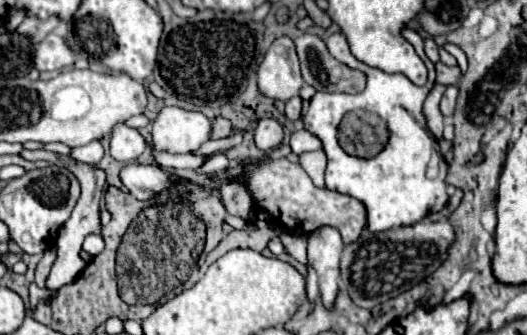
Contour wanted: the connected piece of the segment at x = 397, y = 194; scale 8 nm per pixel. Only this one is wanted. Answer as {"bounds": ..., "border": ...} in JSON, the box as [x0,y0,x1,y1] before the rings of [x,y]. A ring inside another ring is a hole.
{"bounds":[305,28,449,232],"border":[[[405,28],[403,36],[411,42],[415,52],[421,56],[425,66],[429,68],[429,78],[425,86],[415,86],[403,74],[385,74],[377,68],[371,68],[349,52],[347,40],[341,32],[335,32],[327,38],[329,52],[347,64],[349,68],[361,70],[367,74],[367,86],[361,94],[316,92],[309,102],[309,110],[305,116],[305,130],[315,134],[323,142],[323,150],[327,154],[327,170],[325,170],[325,184],[329,190],[337,190],[341,194],[353,196],[361,200],[367,208],[367,228],[369,232],[383,232],[395,226],[413,226],[421,222],[427,214],[439,212],[449,196],[447,196],[447,168],[445,156],[435,148],[435,140],[427,130],[427,122],[423,116],[423,104],[435,84],[435,66],[423,52],[423,38],[415,30]],[[349,110],[367,110],[375,112],[381,118],[387,118],[387,128],[391,138],[387,146],[371,160],[349,156],[341,150],[337,142],[337,126],[345,112]]]}

